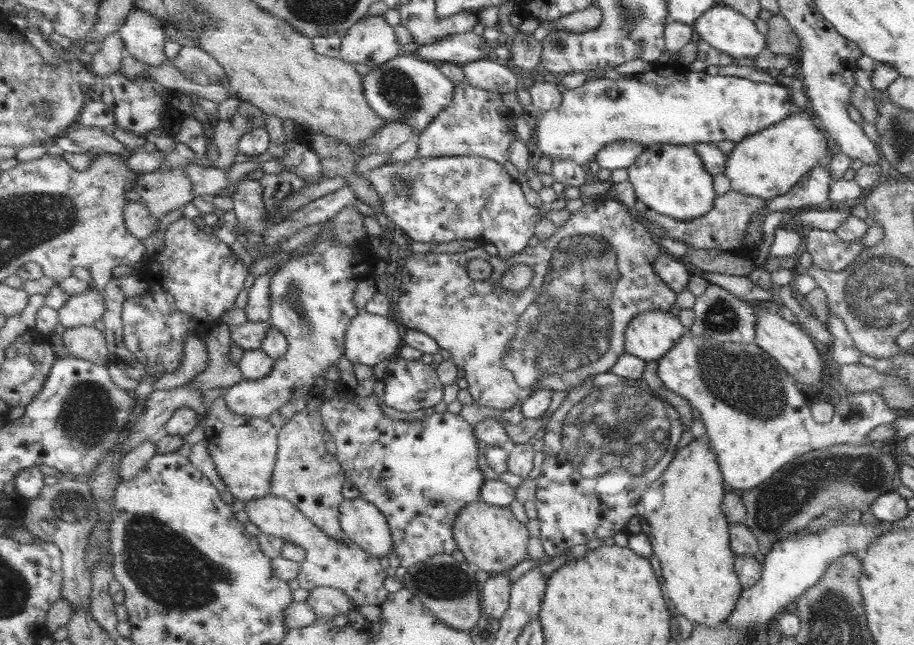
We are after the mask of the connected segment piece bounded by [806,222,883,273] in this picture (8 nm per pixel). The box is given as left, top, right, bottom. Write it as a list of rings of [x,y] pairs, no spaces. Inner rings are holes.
[[[878,223],[869,224],[866,234],[860,239],[846,242],[835,231],[810,229],[806,237],[806,250],[812,256],[812,265],[839,273],[858,254],[882,240],[882,227]]]

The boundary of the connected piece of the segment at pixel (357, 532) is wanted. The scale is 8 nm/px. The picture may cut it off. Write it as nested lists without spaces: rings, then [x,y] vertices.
[[[360,496],[357,499],[346,499],[341,506],[341,522],[348,539],[360,545],[364,550],[377,554],[379,557],[388,557],[396,550],[396,541],[394,541],[389,519],[382,512],[381,507],[366,498]]]

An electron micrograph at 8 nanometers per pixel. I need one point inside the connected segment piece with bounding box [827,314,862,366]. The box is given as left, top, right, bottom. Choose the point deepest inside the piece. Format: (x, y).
(843, 352)

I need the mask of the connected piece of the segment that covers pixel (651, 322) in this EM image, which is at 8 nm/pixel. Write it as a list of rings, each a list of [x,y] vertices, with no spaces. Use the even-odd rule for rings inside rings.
[[[649,311],[639,314],[627,330],[627,352],[645,361],[660,361],[686,336],[689,328],[680,322],[677,314],[669,311]]]

